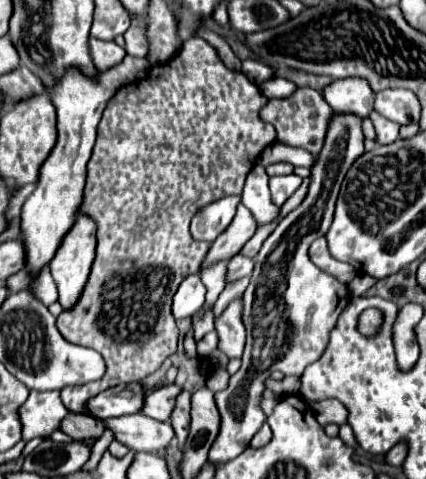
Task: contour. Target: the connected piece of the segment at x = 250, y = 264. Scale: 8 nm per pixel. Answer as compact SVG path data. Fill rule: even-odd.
M238 253L238 257L232 257L230 263L228 263L228 271L226 271L226 283L232 283L232 281L238 281L242 277L248 277L254 269L254 259L250 257L244 257Z

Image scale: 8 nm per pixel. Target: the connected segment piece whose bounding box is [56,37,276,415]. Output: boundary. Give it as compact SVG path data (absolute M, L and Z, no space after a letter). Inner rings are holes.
M200 37L188 39L176 57L150 67L146 77L120 87L108 101L88 161L84 203L80 207L80 213L94 219L98 227L96 261L80 301L74 309L64 311L56 323L66 341L98 351L104 357L106 373L98 381L62 389L60 399L68 411L90 415L86 407L90 397L122 381L142 381L176 351L178 327L170 313L170 301L174 289L178 289L190 273L198 273L210 249L210 243L192 239L188 231L190 219L210 201L226 195L240 195L254 161L260 157L262 149L276 141L274 127L264 123L258 115L266 101L268 99L244 73L230 71L222 65L216 49Z

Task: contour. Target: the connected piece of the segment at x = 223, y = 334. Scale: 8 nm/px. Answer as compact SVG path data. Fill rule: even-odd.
M242 299L232 301L228 309L222 313L220 319L216 319L216 331L220 337L218 349L224 351L230 359L242 357L244 351L244 325L242 325Z

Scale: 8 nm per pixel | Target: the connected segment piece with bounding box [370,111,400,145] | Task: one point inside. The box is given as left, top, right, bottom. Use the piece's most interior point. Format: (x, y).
(387, 131)

